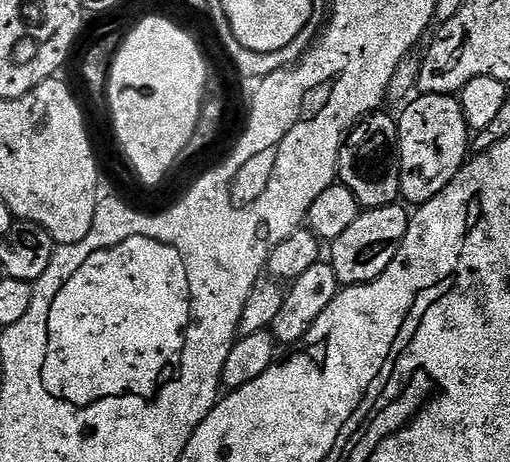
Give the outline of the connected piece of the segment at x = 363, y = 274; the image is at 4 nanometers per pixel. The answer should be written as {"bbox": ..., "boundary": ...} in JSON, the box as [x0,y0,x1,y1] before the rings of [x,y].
{"bbox":[327,204,411,287],"boundary":[[[401,204],[365,210],[357,217],[355,224],[343,232],[327,250],[327,261],[335,268],[335,276],[342,287],[361,286],[364,282],[374,282],[381,273],[395,260],[403,240],[407,236],[407,228],[411,217],[410,211]]]}

